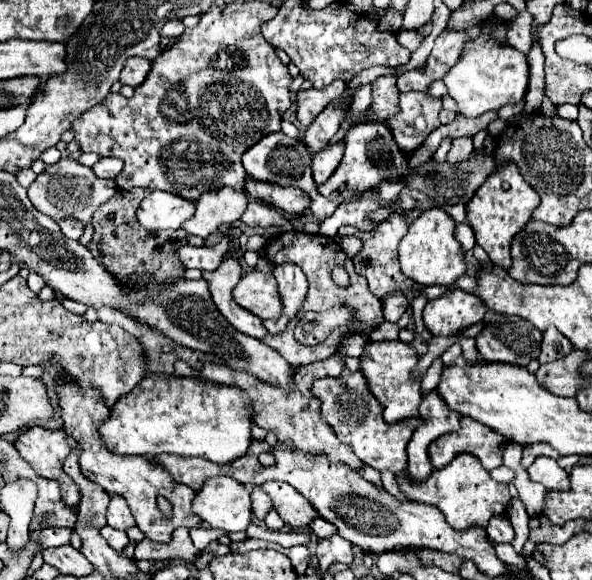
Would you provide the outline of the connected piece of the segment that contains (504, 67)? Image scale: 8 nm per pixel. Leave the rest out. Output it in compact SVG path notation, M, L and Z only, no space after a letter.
M481 37L473 43L467 43L459 63L443 77L443 81L449 89L449 95L457 101L459 111L467 117L479 117L525 97L529 83L529 63L525 53L517 51L515 47L497 45L495 41Z

